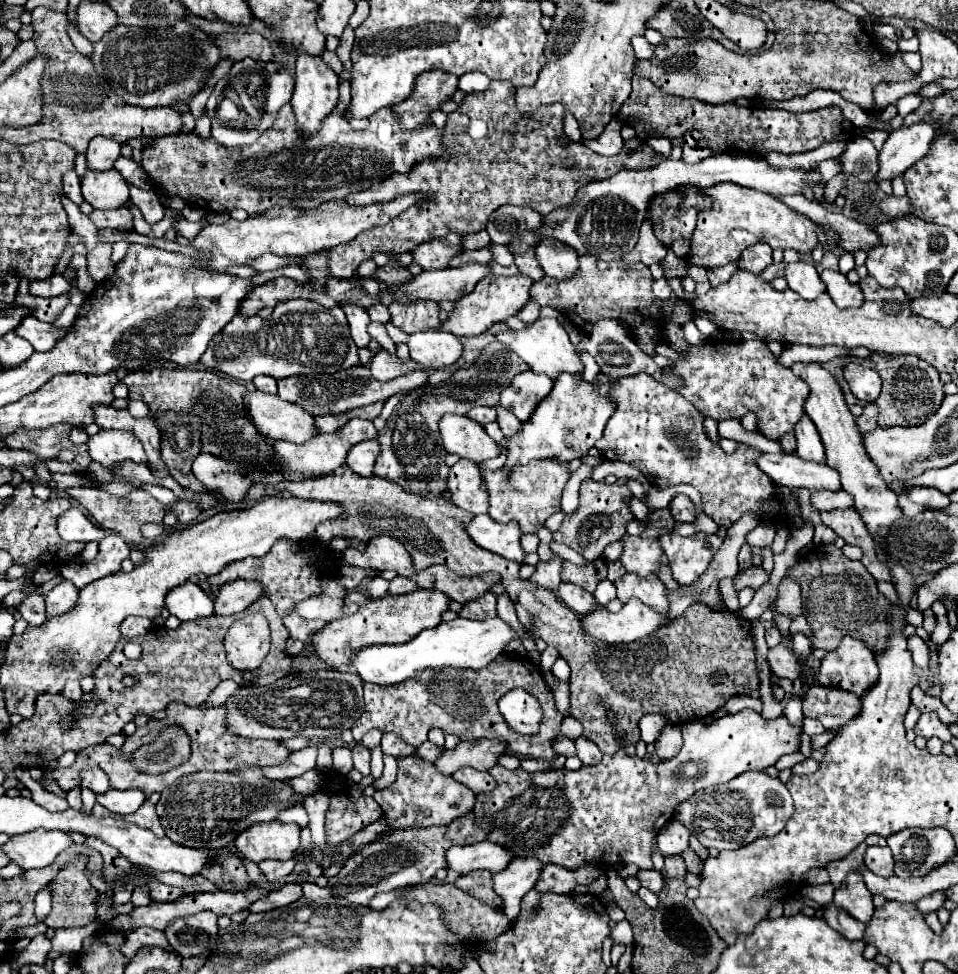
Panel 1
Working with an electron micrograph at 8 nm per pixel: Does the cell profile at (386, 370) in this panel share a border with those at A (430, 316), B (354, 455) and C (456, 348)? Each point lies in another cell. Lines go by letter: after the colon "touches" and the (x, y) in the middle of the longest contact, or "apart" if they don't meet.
A: apart
B: apart
C: touches (414, 361)

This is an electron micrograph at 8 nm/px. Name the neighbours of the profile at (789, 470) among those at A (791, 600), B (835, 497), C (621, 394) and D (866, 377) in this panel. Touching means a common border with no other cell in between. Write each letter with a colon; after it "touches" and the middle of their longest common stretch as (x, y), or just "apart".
A: apart
B: touches (826, 489)
C: touches (762, 470)
D: apart

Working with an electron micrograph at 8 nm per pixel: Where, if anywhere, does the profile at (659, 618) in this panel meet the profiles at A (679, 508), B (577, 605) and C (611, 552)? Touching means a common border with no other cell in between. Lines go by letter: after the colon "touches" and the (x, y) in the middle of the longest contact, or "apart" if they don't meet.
A: apart
B: touches (590, 612)
C: apart

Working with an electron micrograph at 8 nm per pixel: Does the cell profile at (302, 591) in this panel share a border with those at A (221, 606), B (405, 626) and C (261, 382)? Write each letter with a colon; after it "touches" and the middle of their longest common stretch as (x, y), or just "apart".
A: touches (244, 579)
B: touches (316, 632)
C: apart

